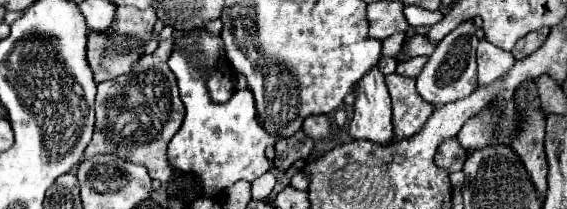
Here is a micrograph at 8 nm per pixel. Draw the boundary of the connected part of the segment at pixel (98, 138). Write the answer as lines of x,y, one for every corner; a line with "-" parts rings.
174,38
162,40
152,54
142,56
132,66
130,74
102,82
98,86
94,136
86,146
82,160
96,154
118,154
120,158
128,158
128,162
146,166
150,178
160,182
170,180
172,168
166,158
166,148
172,136
180,130
184,116
184,104
178,96
176,78
170,74
166,64
172,44

